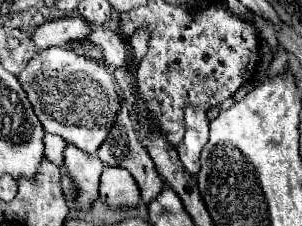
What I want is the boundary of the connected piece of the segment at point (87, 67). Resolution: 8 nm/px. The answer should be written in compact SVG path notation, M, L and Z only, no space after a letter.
M48 48L34 56L18 80L46 132L62 136L88 154L96 154L116 124L122 102L118 82L108 66L68 48Z

